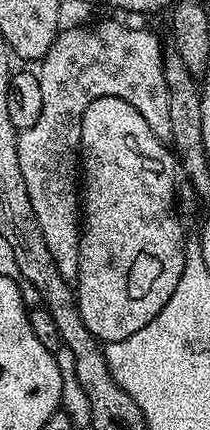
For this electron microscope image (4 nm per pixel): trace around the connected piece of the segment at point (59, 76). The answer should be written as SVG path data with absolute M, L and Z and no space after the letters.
M98 23L95 27L70 27L59 30L58 35L54 39L54 44L48 49L46 56L40 60L36 67L36 74L40 81L41 108L40 118L36 120L36 125L32 125L28 129L18 132L18 148L16 149L16 157L20 159L20 173L24 173L24 185L28 185L28 197L32 197L32 210L36 212L36 221L40 221L40 233L44 233L44 242L48 245L48 250L52 253L52 261L56 261L56 269L60 269L60 273L64 277L64 281L74 285L78 282L78 270L80 269L80 144L82 142L82 118L84 117L84 109L88 109L88 105L92 105L92 101L96 101L100 97L120 97L124 101L128 101L128 105L132 105L140 113L140 117L144 117L144 121L148 121L148 129L152 129L152 133L156 133L156 137L160 140L169 140L172 133L172 125L170 124L168 110L168 85L164 81L164 69L162 68L162 56L164 47L158 44L158 39L150 31L141 31L138 27L125 27L122 23Z

